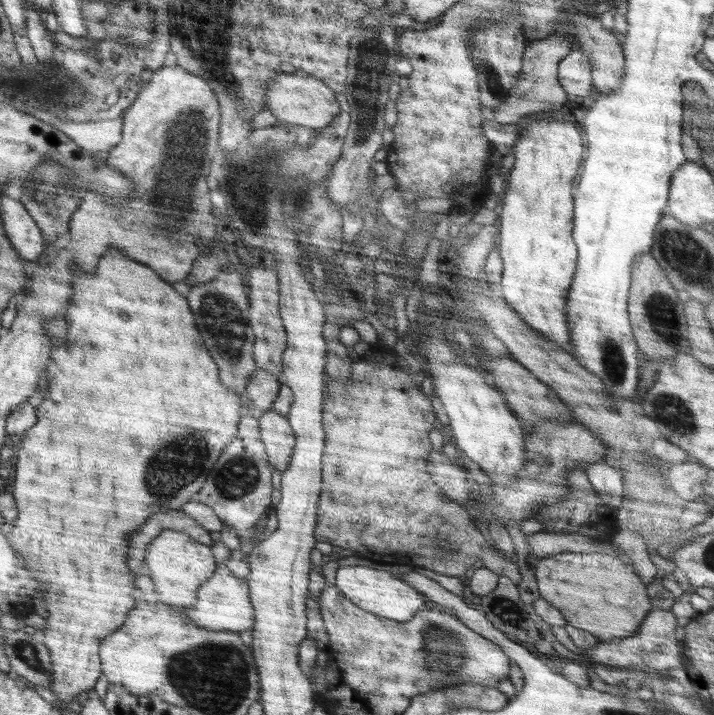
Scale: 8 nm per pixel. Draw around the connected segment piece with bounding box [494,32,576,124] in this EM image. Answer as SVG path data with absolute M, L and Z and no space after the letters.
M574 32L565 37L556 34L528 45L524 50L522 59L522 70L518 76L518 84L512 90L512 94L507 96L506 102L500 108L494 108L494 120L500 124L518 123L523 116L532 113L558 111L564 109L567 92L562 89L556 77L558 63L572 50Z

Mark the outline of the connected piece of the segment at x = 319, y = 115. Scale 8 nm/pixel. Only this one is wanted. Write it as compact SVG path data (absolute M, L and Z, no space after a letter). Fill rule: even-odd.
M299 69L292 74L279 72L265 90L265 103L265 110L272 112L280 123L288 122L316 129L328 126L341 111L336 101L336 92L324 84L320 78L309 76L306 72L300 72Z

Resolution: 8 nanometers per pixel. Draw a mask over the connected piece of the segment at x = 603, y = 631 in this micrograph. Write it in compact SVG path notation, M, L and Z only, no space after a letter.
M560 552L540 559L534 574L540 596L560 610L568 624L592 633L600 642L632 636L652 611L645 584L630 562L617 557L596 552Z

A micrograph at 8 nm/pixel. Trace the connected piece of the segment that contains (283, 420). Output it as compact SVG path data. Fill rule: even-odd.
M272 410L259 418L259 427L269 463L282 474L291 461L295 447L294 431L285 415Z

